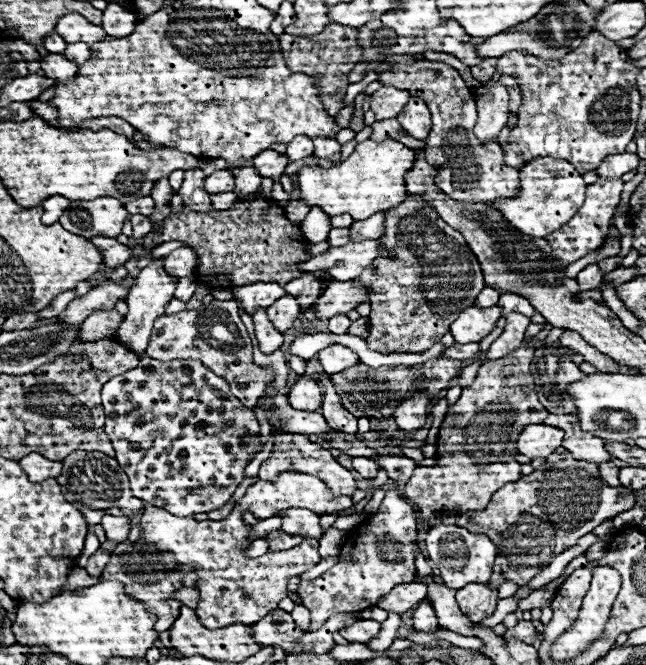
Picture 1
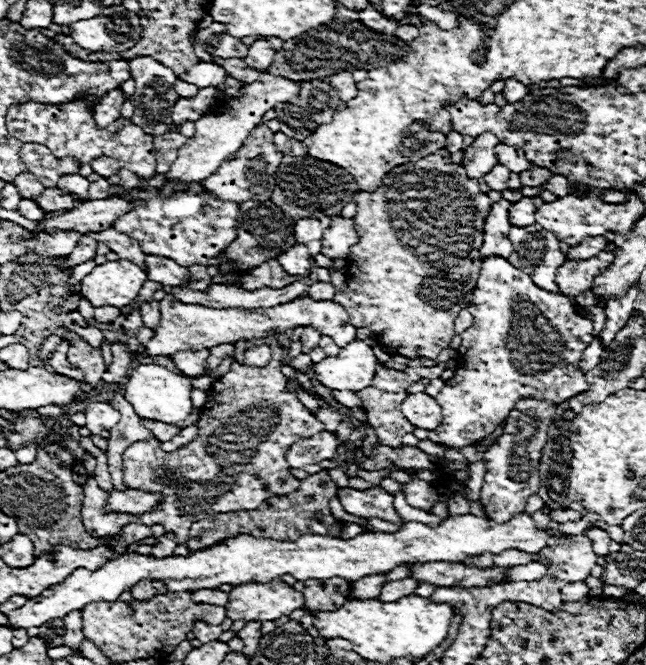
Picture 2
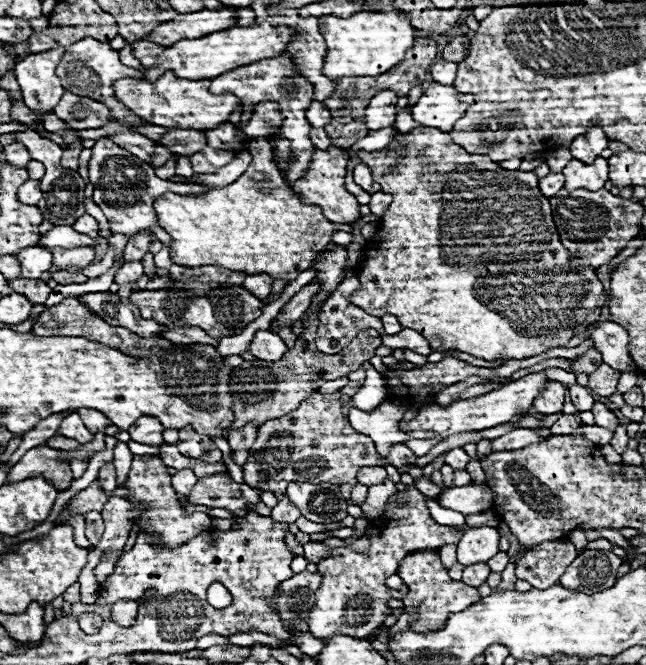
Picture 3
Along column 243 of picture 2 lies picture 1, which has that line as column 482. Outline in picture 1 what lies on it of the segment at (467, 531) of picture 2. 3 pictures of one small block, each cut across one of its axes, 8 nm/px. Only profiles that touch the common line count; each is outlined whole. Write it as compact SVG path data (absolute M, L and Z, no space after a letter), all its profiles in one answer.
M436 524L428 530L426 550L428 550L428 558L438 566L444 584L454 590L464 588L470 582L478 582L478 584L488 582L490 574L492 574L492 564L494 564L494 558L498 552L488 536L470 534L464 528L446 526L446 524Z

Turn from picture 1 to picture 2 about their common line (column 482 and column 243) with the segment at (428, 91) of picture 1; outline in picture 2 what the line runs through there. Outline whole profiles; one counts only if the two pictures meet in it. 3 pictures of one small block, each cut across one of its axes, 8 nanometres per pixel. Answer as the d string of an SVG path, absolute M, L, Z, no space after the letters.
M262 122L258 128L250 132L250 138L242 144L242 148L230 156L230 160L222 162L222 166L202 182L206 192L214 192L222 200L230 200L236 204L242 204L246 200L256 200L256 202L266 202L272 198L272 192L276 188L276 168L280 166L282 154L274 148L272 142L274 132L268 130L268 126Z

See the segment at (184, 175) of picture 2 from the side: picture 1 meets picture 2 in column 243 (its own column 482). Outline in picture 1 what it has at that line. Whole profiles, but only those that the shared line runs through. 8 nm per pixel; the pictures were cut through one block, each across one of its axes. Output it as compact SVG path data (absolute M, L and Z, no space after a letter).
M486 82L476 90L476 110L478 122L474 126L474 134L478 140L498 140L500 130L508 122L508 92L506 88L496 82Z

